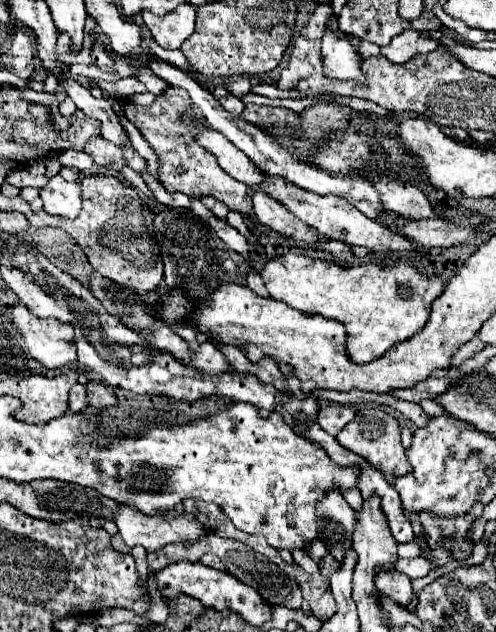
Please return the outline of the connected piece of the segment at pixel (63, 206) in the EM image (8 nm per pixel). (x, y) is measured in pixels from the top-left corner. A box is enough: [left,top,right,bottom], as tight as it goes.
[40,176,82,218]

